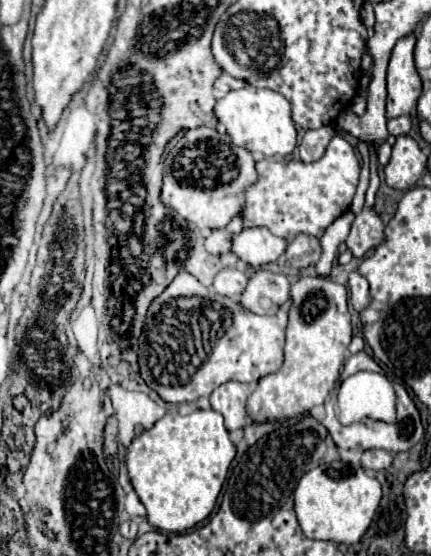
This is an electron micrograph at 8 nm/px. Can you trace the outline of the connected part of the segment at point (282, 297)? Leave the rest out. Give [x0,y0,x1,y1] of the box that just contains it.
[240,270,290,314]

